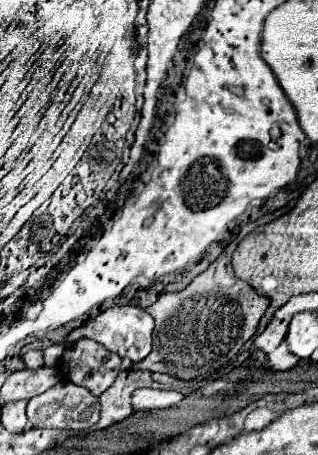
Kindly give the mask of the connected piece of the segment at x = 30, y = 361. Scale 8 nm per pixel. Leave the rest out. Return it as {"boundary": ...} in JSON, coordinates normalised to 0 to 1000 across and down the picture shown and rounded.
{"boundary":[[[91,769],[72,782],[72,796],[85,809],[129,809],[135,804],[135,769]]]}

